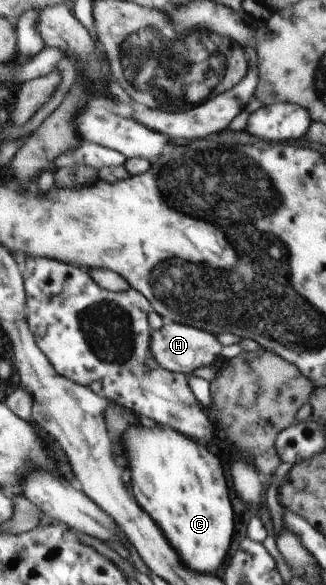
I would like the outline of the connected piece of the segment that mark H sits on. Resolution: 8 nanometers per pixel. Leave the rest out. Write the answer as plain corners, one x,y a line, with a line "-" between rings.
167,322
161,328
151,330
151,340
148,344
151,355
165,370
173,373
191,375
195,368
209,366
215,363
222,344
209,331
183,323

